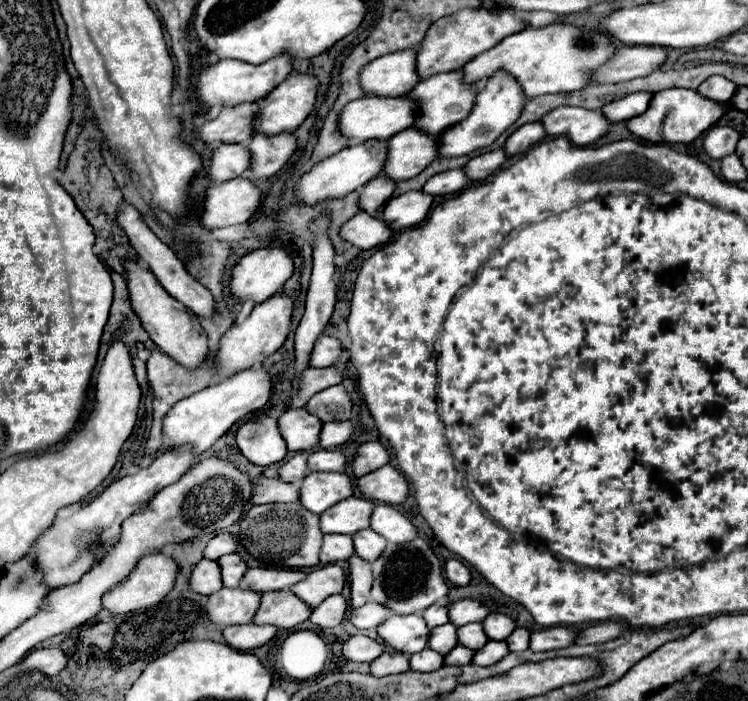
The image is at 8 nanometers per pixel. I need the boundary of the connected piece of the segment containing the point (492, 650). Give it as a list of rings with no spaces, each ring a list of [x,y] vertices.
[[[489,640],[481,650],[475,652],[473,664],[477,664],[477,666],[491,666],[491,664],[499,662],[507,652],[509,652],[509,650],[507,650],[507,644],[505,644],[505,642]]]

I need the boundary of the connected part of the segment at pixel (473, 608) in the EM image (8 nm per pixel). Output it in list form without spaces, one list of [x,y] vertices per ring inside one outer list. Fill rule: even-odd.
[[[455,600],[447,604],[449,608],[449,622],[459,626],[465,626],[469,622],[483,622],[489,614],[489,608],[477,600]]]

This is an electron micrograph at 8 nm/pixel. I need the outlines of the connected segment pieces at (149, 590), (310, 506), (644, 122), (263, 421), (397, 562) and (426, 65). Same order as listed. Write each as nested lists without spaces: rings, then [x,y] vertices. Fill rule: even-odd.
[[[163,552],[147,554],[135,564],[135,568],[129,572],[125,580],[121,580],[117,586],[113,586],[111,590],[103,594],[101,598],[103,608],[107,608],[111,614],[127,614],[127,612],[135,612],[141,608],[151,608],[159,604],[167,596],[167,592],[171,592],[175,584],[175,576],[177,576],[177,564],[175,560],[171,560],[171,556]]]
[[[309,472],[299,484],[299,502],[313,514],[353,496],[353,486],[343,472]]]
[[[669,88],[651,98],[649,108],[631,120],[627,120],[627,128],[639,136],[641,140],[647,142],[663,142],[663,144],[689,144],[693,142],[699,134],[703,134],[709,126],[713,126],[721,116],[725,108],[719,104],[711,104],[711,100],[703,100],[695,90],[687,88]]]
[[[257,416],[243,422],[235,434],[235,440],[243,456],[257,466],[281,462],[287,454],[285,440],[279,436],[277,420],[271,416]]]
[[[415,538],[407,544],[387,544],[381,556],[371,564],[371,570],[371,600],[383,604],[395,614],[421,614],[431,604],[443,602],[449,592],[449,586],[441,574],[441,562],[423,538]]]
[[[465,8],[463,12],[455,12],[455,16],[447,16],[437,20],[435,24],[431,24],[431,28],[427,30],[421,48],[417,52],[417,74],[421,80],[439,74],[439,72],[453,72],[463,68],[463,64],[467,64],[467,60],[479,56],[481,52],[491,50],[495,44],[499,44],[499,40],[503,40],[509,34],[515,34],[519,30],[525,28],[525,20],[523,16],[519,16],[515,10],[509,8],[495,8],[495,10],[487,10],[487,8]]]

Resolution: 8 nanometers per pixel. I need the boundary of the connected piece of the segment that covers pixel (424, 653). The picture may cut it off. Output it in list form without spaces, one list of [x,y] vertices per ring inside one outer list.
[[[425,648],[417,654],[411,654],[409,664],[411,664],[411,670],[417,670],[417,672],[433,672],[443,666],[443,656],[439,652],[433,652],[431,648]]]

